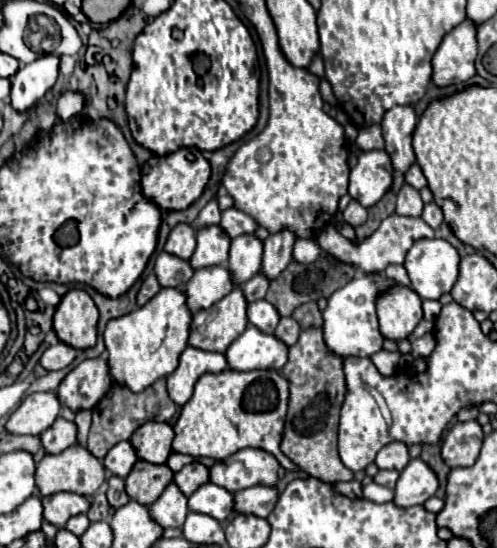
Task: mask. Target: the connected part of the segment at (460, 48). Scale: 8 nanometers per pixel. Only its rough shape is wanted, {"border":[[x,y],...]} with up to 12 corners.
{"border":[[456,25],[440,43],[432,81],[440,87],[476,73],[476,25]]}

